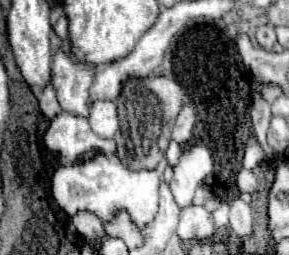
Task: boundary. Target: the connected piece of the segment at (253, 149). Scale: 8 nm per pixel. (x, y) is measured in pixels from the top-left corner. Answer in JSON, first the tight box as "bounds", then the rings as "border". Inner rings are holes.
{"bounds":[244,142,266,170],"border":[[[252,142],[248,148],[246,148],[246,154],[244,154],[244,168],[248,168],[248,170],[252,170],[252,168],[256,168],[262,160],[264,160],[264,156],[266,156],[266,152],[264,152],[264,148],[260,146],[260,142]]]}

